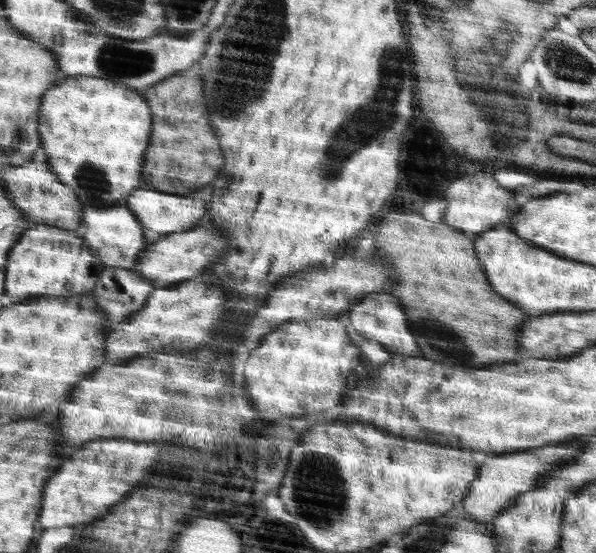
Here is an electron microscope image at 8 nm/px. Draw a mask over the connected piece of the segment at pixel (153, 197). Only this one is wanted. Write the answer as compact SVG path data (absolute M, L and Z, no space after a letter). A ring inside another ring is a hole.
M208 188L188 195L168 194L166 191L134 189L134 197L126 197L123 204L138 218L144 227L156 230L162 236L190 230L204 215L208 214Z

